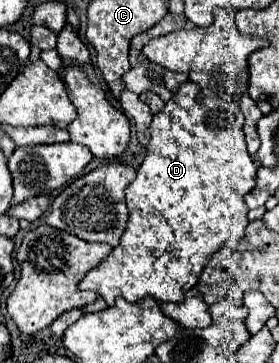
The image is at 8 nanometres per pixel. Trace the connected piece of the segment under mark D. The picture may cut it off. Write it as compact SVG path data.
M192 81L178 87L164 109L154 115L150 125L152 139L146 149L146 157L138 167L136 179L126 187L126 205L130 213L126 231L106 261L90 269L78 283L80 289L96 291L108 305L114 305L116 297L124 297L126 301L140 301L144 297L170 303L184 301L184 293L198 283L210 255L226 243L234 247L248 225L244 195L256 185L254 175L258 165L246 151L242 123L244 115L236 103L214 97L204 97L200 101L194 93Z

